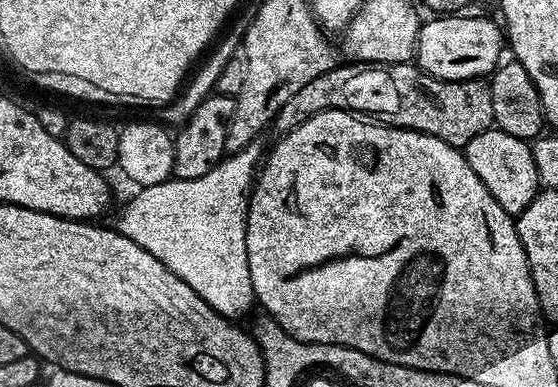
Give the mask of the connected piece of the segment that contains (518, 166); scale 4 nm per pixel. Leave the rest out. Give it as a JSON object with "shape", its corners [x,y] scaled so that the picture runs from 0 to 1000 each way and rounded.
{"shape":[[[889,331],[862,341],[862,351],[848,351],[841,372],[828,380],[832,403],[837,406],[841,434],[855,444],[855,465],[876,486],[876,506],[905,537],[905,548],[928,558],[955,527],[955,517],[968,496],[962,424],[955,424],[955,393],[943,364],[912,351],[912,344]]]}

